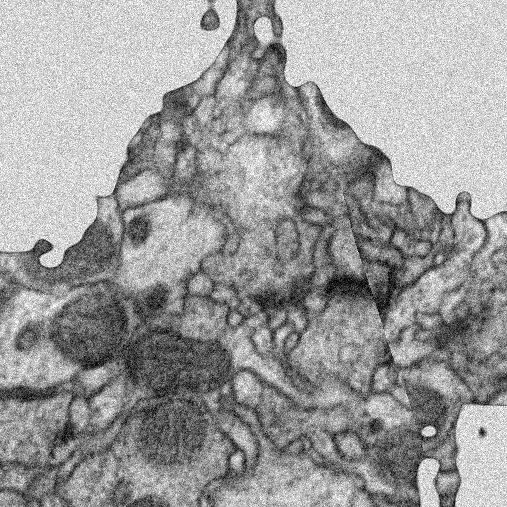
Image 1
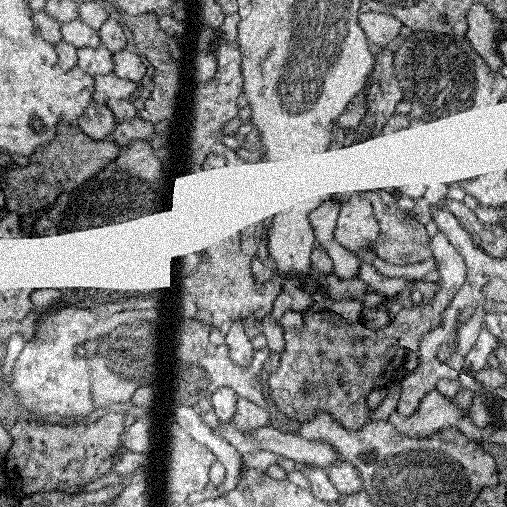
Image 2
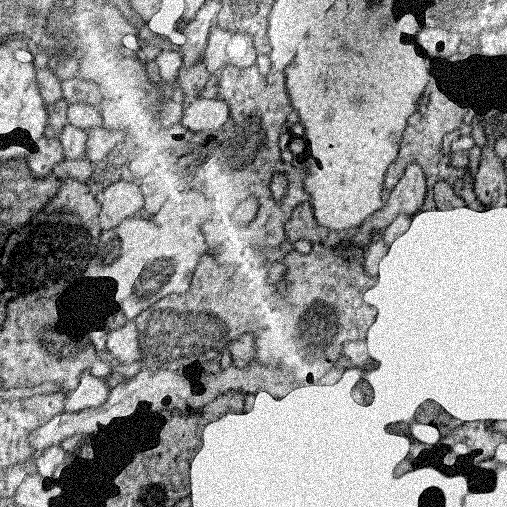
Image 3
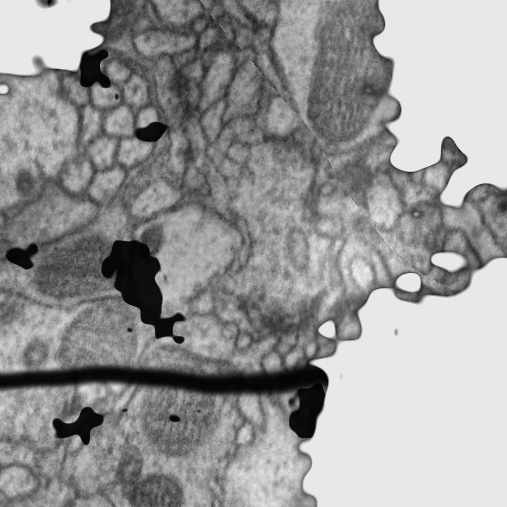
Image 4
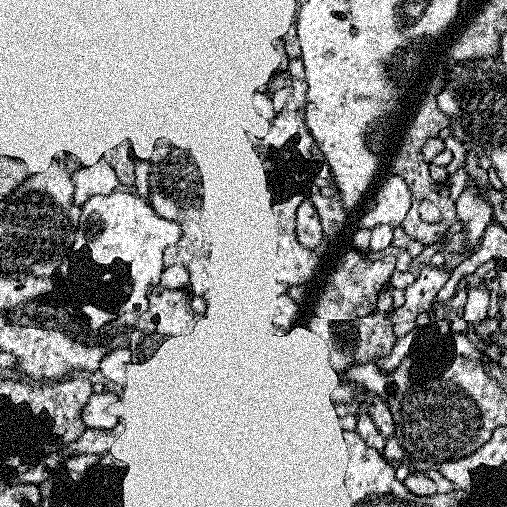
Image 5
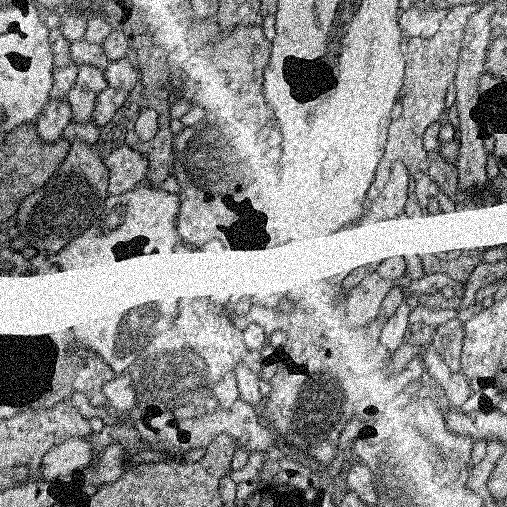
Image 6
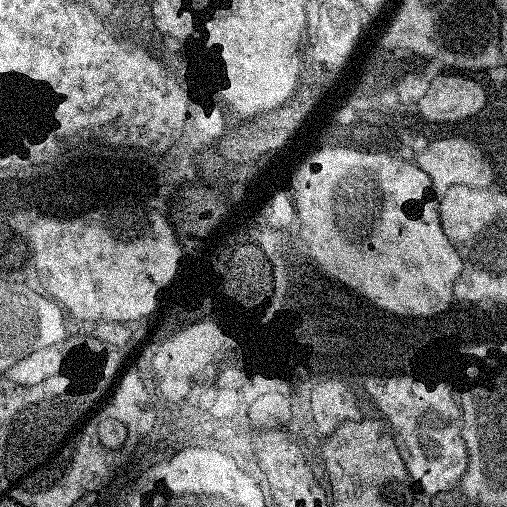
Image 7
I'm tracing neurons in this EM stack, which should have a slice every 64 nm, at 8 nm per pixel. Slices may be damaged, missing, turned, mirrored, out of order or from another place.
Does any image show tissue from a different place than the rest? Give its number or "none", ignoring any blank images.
7

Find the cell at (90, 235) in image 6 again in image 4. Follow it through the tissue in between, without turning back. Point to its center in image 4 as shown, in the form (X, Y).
(177, 253)

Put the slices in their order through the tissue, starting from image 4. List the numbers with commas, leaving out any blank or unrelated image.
4, 1, 2, 5, 3, 6

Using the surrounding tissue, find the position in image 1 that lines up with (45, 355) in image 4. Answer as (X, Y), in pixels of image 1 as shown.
(36, 340)

